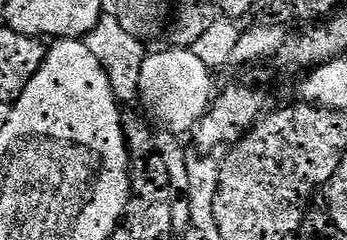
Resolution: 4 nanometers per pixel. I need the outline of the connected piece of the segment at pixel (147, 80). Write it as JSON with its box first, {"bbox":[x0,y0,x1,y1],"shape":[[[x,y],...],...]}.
{"bbox":[138,47,217,131],"shape":[[[168,47],[169,49],[159,53],[150,52],[141,65],[141,71],[138,81],[138,102],[140,108],[147,112],[152,109],[154,101],[159,99],[167,102],[167,109],[171,113],[176,113],[170,126],[177,131],[195,124],[198,124],[205,116],[212,105],[213,99],[217,94],[217,86],[213,83],[213,71],[203,63],[201,57],[195,53],[192,48]]]}

